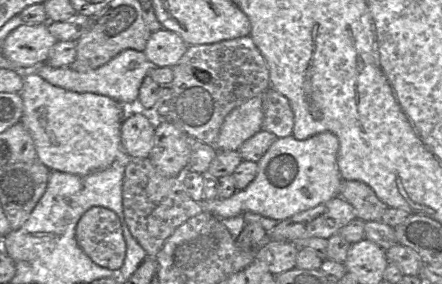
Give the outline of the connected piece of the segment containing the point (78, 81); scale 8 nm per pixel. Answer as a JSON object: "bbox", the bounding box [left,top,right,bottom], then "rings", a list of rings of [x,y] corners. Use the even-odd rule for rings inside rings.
{"bbox":[35,49,153,108],"rings":[[[126,49],[117,54],[106,64],[86,72],[78,72],[70,67],[54,68],[46,62],[35,68],[35,73],[52,85],[63,89],[84,93],[96,93],[108,96],[128,108],[136,108],[140,86],[153,64],[147,59],[143,51]]]}

